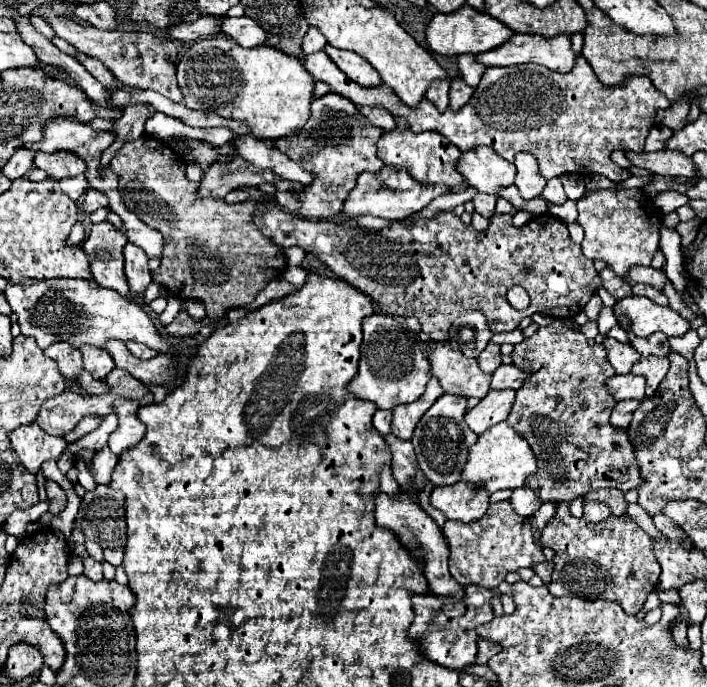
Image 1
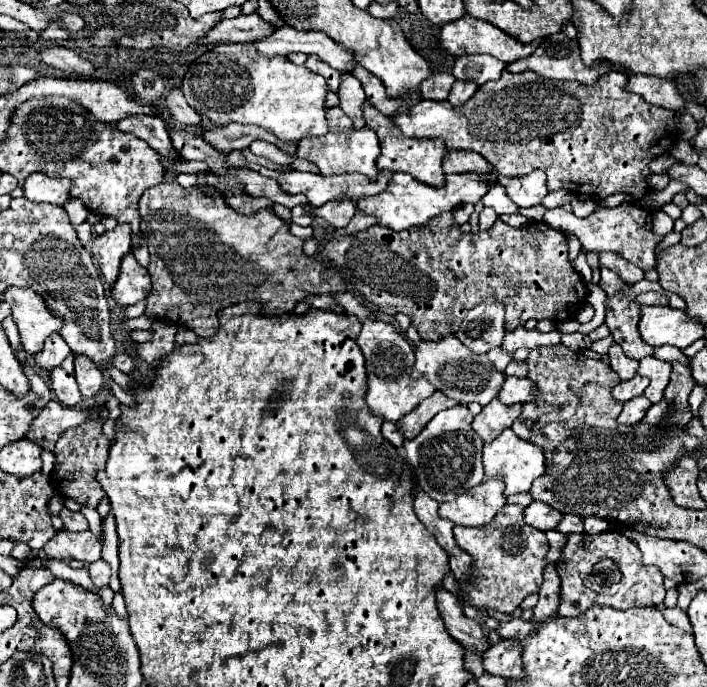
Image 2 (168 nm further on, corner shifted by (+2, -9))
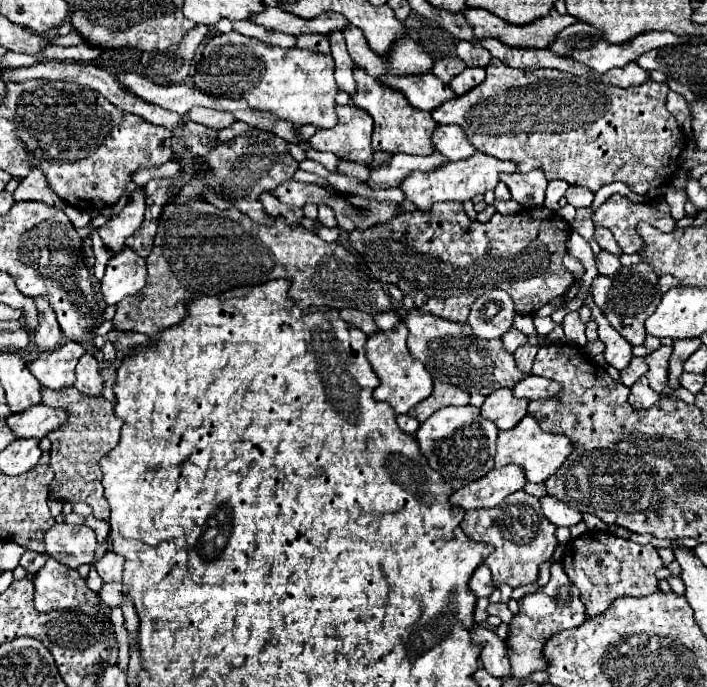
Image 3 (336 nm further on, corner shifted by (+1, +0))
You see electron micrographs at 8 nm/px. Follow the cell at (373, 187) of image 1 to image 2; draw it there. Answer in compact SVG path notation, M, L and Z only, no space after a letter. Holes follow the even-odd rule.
M395 172L391 176L387 188L381 194L361 196L357 200L357 208L367 216L377 218L377 224L381 224L381 226L387 226L391 230L405 230L411 226L427 224L433 216L437 216L445 210L453 210L459 204L465 204L465 202L477 204L479 198L489 188L489 182L483 182L483 178L475 178L475 174L449 174L449 176L445 176L445 180L447 180L445 188L433 188L423 182L417 182L411 174Z

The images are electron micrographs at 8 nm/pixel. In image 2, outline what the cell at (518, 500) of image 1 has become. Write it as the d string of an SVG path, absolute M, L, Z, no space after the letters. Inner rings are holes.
M533 500L533 502L523 510L523 520L525 520L529 526L547 532L547 530L555 530L555 528L557 528L557 524L559 524L559 520L561 520L561 512L551 510L551 506Z

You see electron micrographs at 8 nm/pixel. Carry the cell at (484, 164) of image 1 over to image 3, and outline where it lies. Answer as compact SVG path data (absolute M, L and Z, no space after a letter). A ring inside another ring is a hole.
M438 125L432 133L432 145L450 161L466 159L476 151L458 125Z

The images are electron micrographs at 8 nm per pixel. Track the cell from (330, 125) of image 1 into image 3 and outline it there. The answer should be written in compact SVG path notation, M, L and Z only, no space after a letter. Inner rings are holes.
M338 105L338 125L332 129L318 129L310 139L316 151L332 151L344 161L370 165L374 151L370 147L372 117L356 105Z

